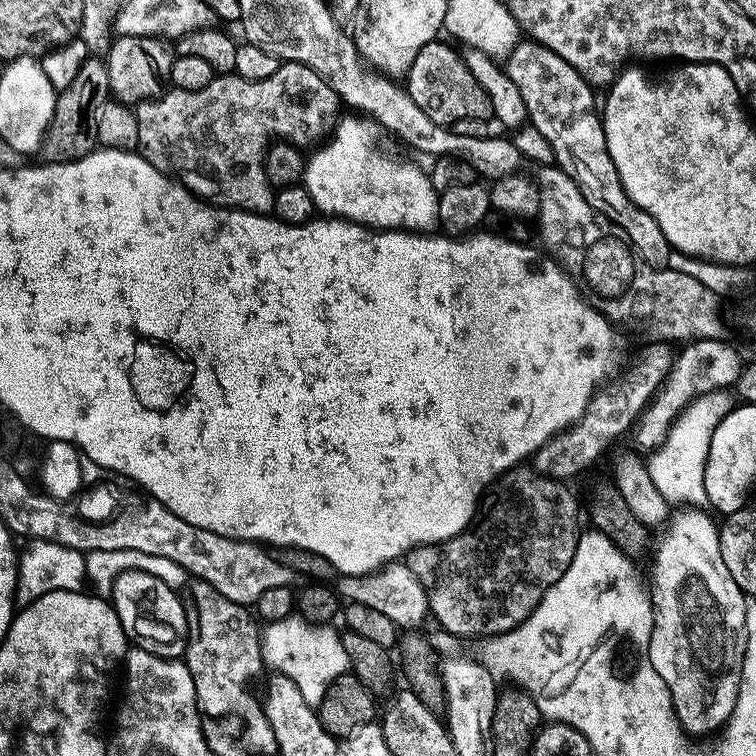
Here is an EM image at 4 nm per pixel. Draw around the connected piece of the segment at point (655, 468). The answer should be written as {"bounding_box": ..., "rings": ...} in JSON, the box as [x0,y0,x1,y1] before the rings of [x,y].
{"bounding_box":[646,390,734,510],"rings":[[[721,390],[706,393],[705,396],[693,401],[677,417],[668,437],[649,455],[652,457],[646,460],[650,478],[654,478],[654,486],[658,486],[658,491],[662,493],[662,498],[666,498],[668,505],[687,506],[692,510],[708,508],[704,485],[706,458],[710,450],[710,438],[714,438],[714,430],[718,422],[722,422],[724,415],[734,407],[734,402],[731,402],[727,395],[729,395],[727,391]]]}

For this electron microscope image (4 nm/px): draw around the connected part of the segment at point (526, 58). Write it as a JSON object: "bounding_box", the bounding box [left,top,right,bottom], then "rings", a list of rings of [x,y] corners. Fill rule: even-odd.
{"bounding_box":[506,42,673,268],"rings":[[[535,42],[517,44],[511,56],[506,60],[506,71],[514,86],[522,94],[522,102],[528,111],[527,119],[550,142],[550,150],[554,150],[556,160],[569,160],[572,163],[570,175],[582,190],[586,202],[594,206],[601,216],[610,218],[626,234],[632,243],[632,249],[639,254],[651,268],[668,267],[667,259],[673,249],[666,242],[666,234],[658,227],[658,222],[646,214],[626,194],[622,186],[622,178],[618,178],[618,170],[614,166],[614,158],[610,158],[606,146],[604,121],[598,111],[598,100],[592,97],[593,85],[583,80],[558,54]]]}

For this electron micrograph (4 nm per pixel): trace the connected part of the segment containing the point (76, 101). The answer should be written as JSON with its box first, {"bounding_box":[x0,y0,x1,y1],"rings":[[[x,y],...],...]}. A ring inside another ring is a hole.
{"bounding_box":[42,58,110,164],"rings":[[[89,58],[82,62],[82,68],[74,77],[70,86],[59,89],[56,98],[56,109],[48,132],[44,136],[42,155],[49,164],[65,164],[74,162],[86,154],[96,151],[96,135],[98,134],[98,114],[102,106],[110,99],[108,87],[108,66],[103,59]]]}

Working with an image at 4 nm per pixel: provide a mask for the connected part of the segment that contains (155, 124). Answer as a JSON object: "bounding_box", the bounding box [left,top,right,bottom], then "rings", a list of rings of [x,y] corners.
{"bounding_box":[134,61,342,214],"rings":[[[290,61],[281,63],[280,68],[274,70],[274,74],[270,74],[270,78],[262,78],[261,80],[242,78],[235,74],[218,74],[210,82],[210,86],[202,86],[202,90],[182,90],[181,88],[169,87],[167,91],[153,97],[152,100],[139,101],[135,105],[134,111],[138,118],[138,151],[141,156],[146,158],[146,162],[150,162],[150,166],[154,166],[154,170],[158,170],[164,176],[172,177],[173,180],[177,180],[193,196],[206,200],[209,204],[215,204],[221,208],[241,208],[244,212],[268,214],[272,212],[272,203],[276,197],[273,186],[264,173],[264,154],[268,151],[269,144],[273,143],[277,138],[287,140],[289,144],[297,146],[305,146],[304,144],[310,143],[311,140],[317,139],[316,141],[319,141],[335,127],[336,121],[342,112],[342,101],[337,96],[336,91],[317,72],[310,70],[310,66]]]}

